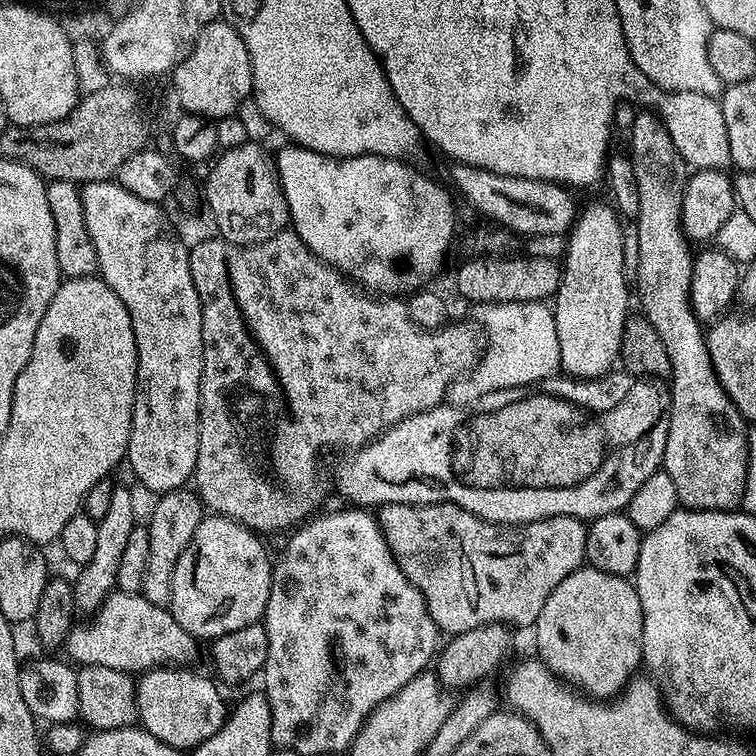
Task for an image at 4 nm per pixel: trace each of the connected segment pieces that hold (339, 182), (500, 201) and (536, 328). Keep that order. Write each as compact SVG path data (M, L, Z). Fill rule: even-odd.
M287 146L280 153L275 153L276 172L280 176L280 188L284 192L284 197L288 203L288 215L290 224L302 242L320 260L330 267L336 268L349 280L355 282L360 288L372 294L411 294L423 289L424 284L440 267L444 264L444 255L448 252L448 247L452 244L452 231L456 228L456 208L452 205L453 193L447 187L443 188L436 180L431 180L428 176L423 176L418 169L412 168L411 163L403 160L391 160L385 156L327 156L321 152L315 152L309 148L299 146Z
M469 164L451 165L448 176L452 179L451 187L464 195L464 200L472 208L477 208L488 220L493 220L493 225L507 230L517 237L520 236L560 236L571 229L576 222L578 207L572 201L573 193L563 184L554 184L551 180L531 180L530 178L518 178L517 176L507 176L506 174L494 174L485 168L475 168Z
M535 300L482 304L475 311L475 323L482 329L486 343L475 368L448 387L447 399L453 405L469 404L494 390L537 384L561 371L556 314L547 303Z

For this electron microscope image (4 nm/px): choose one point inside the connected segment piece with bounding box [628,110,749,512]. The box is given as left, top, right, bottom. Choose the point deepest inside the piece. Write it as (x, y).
(706, 455)

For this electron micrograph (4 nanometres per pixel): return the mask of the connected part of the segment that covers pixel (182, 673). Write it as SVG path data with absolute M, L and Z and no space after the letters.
M188 666L158 667L136 680L136 715L142 727L166 746L181 750L197 748L218 734L226 719L226 707L215 679L207 680Z

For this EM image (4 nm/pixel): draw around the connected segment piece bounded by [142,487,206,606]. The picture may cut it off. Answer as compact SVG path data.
M182 487L177 492L165 492L152 508L152 517L146 521L150 534L150 562L146 562L146 578L142 578L142 593L152 603L163 606L172 602L172 579L174 566L178 566L178 558L182 558L182 550L194 538L194 530L198 530L198 522L204 519L206 508L195 491Z

